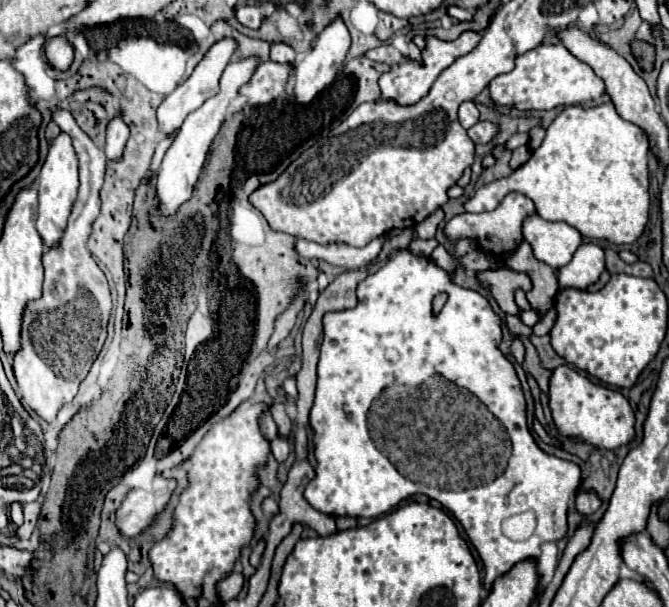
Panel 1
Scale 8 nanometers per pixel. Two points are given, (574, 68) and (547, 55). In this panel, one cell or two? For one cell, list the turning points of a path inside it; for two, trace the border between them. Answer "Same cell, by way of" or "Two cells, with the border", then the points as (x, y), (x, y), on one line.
Same cell, by way of (562, 60)

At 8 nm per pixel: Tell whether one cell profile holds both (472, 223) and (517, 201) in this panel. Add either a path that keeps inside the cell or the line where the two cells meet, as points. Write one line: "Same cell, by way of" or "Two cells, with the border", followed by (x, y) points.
Same cell, by way of (489, 222)

